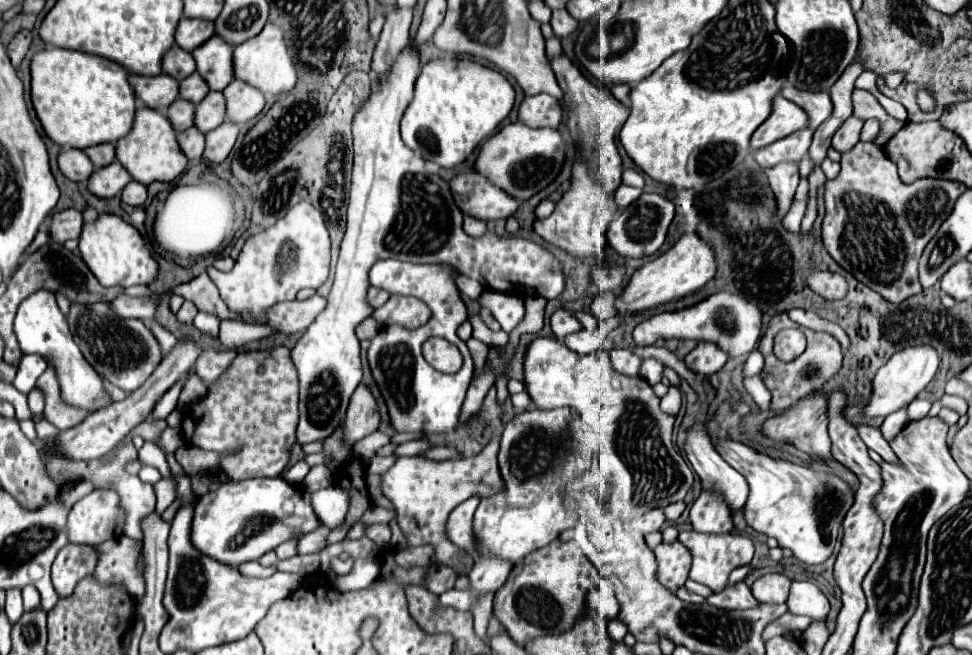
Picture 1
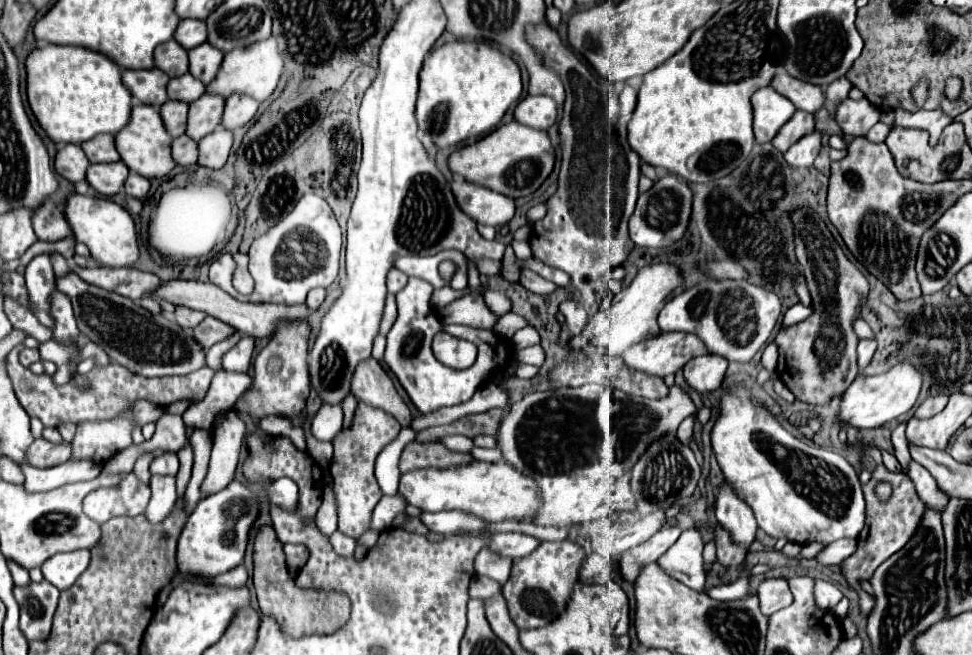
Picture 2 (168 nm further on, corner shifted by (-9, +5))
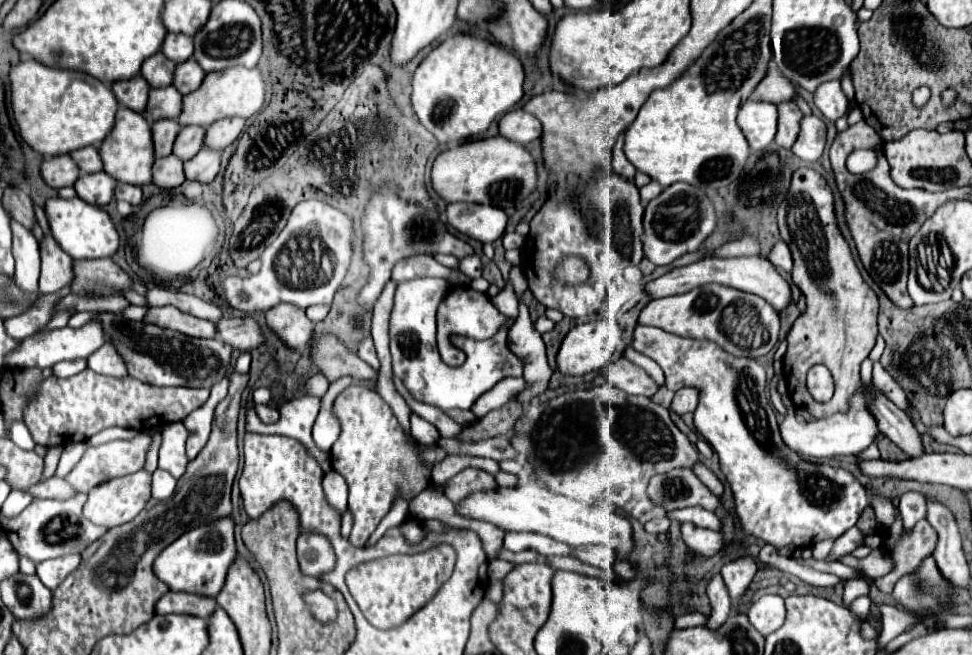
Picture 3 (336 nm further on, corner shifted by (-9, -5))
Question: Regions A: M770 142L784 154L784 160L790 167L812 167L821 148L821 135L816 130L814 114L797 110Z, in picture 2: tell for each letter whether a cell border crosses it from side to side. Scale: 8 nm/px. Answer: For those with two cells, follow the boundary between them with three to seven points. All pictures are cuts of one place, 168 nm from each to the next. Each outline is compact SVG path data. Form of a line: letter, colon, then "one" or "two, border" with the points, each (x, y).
A: two, border (816, 131), (803, 136), (783, 153)

